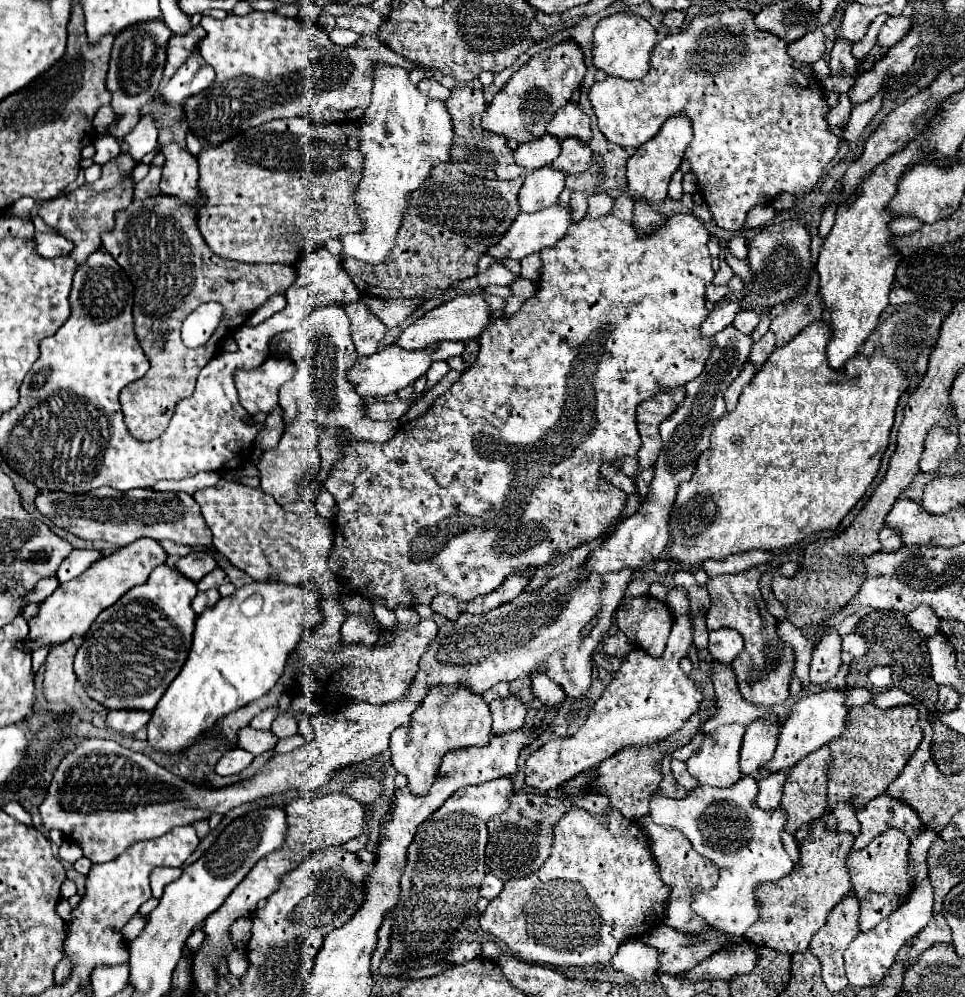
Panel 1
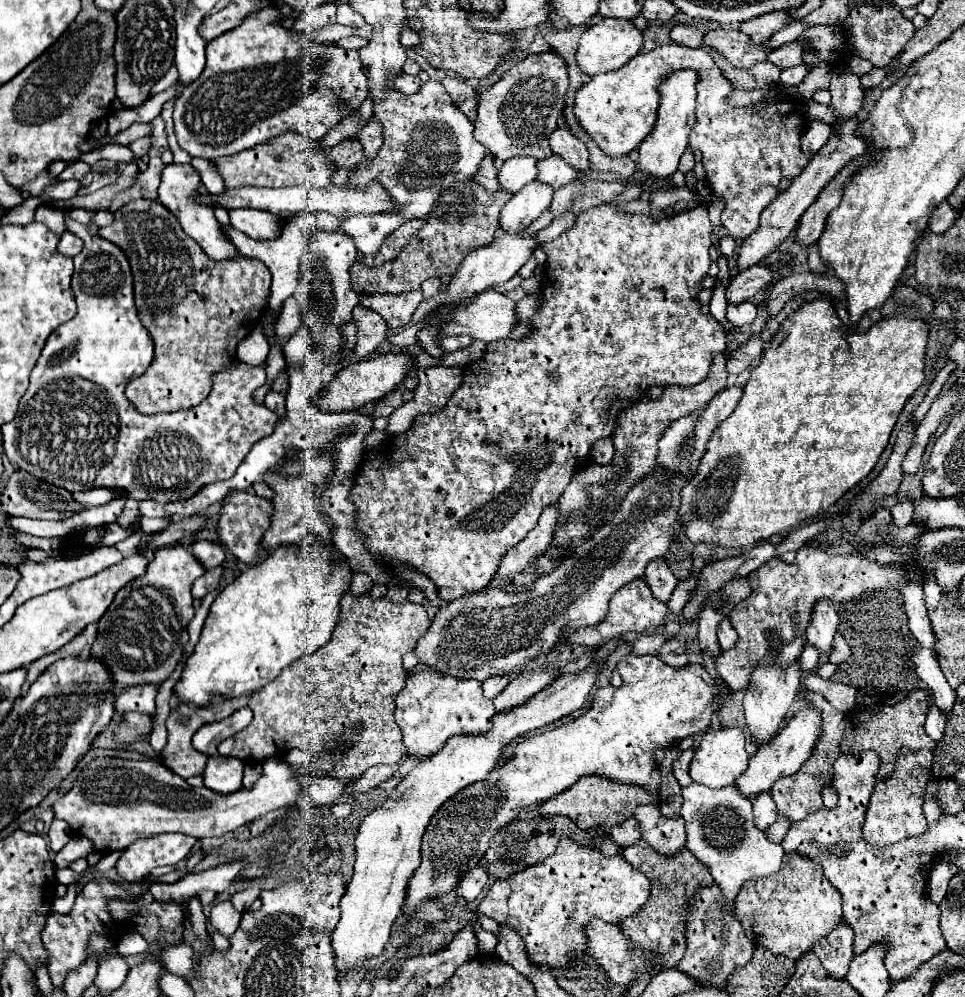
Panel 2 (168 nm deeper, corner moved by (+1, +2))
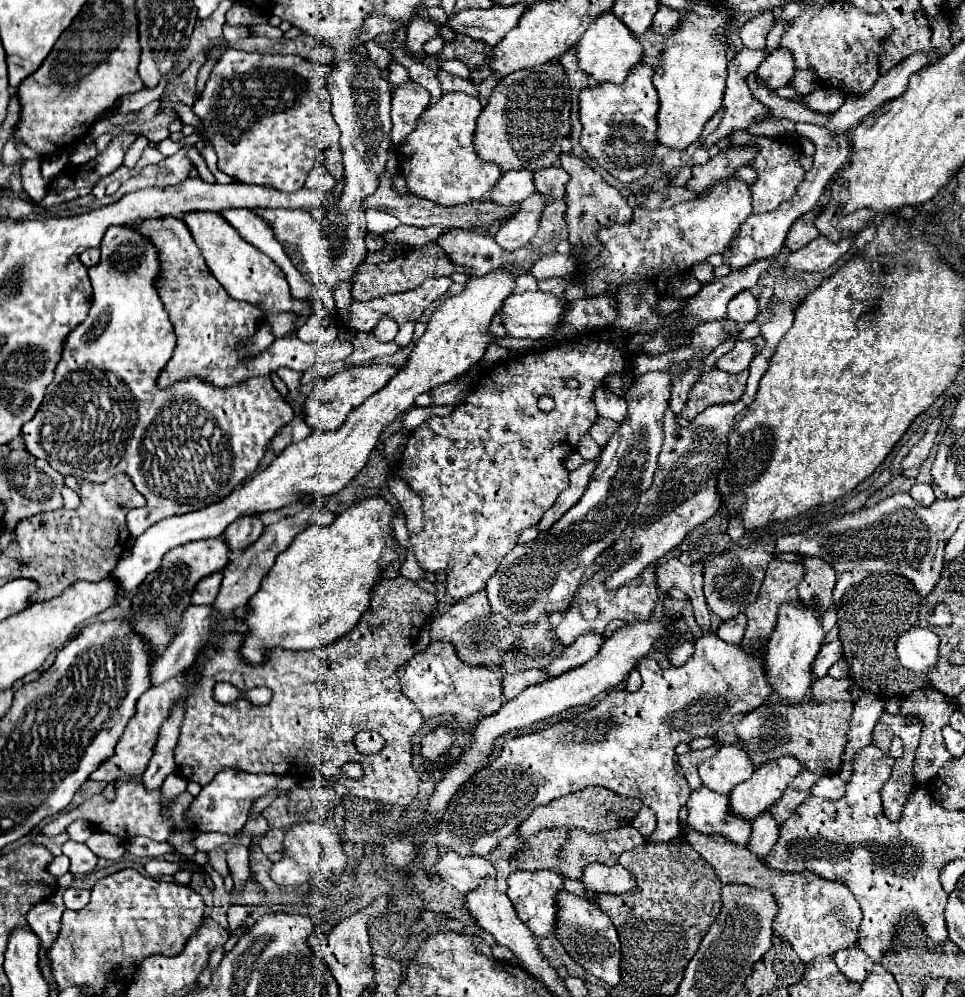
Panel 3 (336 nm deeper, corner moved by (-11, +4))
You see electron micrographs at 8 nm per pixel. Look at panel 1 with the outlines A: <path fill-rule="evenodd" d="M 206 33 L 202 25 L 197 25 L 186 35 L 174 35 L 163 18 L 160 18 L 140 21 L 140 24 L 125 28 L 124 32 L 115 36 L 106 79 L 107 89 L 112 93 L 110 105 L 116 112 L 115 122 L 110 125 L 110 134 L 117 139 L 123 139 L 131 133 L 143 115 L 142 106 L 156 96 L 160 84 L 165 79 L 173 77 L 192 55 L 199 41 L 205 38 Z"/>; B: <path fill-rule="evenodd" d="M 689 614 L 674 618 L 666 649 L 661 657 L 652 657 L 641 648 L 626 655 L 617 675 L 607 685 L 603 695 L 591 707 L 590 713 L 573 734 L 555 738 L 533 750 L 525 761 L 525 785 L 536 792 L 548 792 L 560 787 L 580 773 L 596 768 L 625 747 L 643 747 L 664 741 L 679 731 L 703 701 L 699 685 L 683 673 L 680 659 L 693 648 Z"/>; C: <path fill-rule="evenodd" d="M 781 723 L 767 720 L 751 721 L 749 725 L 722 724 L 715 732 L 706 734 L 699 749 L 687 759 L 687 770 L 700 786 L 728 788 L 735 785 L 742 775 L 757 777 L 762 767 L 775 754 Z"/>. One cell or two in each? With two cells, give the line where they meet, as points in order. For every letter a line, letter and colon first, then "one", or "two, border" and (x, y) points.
A: two, border (173, 33), (166, 44), (166, 60), (162, 73), (165, 78)
B: one
C: two, border (746, 726), (739, 752), (739, 767), (743, 774)

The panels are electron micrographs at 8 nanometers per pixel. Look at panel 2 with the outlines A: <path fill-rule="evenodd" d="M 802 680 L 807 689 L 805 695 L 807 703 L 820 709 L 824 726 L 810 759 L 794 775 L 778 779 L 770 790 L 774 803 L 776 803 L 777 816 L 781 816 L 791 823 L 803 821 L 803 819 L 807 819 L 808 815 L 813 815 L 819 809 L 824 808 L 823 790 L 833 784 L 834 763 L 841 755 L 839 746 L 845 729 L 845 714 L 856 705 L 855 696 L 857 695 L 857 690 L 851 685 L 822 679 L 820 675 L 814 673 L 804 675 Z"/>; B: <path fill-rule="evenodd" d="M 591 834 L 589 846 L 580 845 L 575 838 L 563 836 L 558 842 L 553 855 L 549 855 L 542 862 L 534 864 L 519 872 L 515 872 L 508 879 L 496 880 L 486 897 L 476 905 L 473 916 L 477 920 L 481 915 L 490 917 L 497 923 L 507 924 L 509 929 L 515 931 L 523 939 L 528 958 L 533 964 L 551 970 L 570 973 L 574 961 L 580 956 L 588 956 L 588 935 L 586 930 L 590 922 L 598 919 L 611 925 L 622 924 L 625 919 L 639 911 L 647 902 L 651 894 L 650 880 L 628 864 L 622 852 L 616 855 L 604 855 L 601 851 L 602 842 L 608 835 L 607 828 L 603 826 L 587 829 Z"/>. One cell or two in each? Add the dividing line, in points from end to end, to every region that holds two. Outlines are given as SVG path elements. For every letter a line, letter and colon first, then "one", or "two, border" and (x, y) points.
A: two, border (807, 691), (821, 694), (837, 710), (844, 714)
B: one

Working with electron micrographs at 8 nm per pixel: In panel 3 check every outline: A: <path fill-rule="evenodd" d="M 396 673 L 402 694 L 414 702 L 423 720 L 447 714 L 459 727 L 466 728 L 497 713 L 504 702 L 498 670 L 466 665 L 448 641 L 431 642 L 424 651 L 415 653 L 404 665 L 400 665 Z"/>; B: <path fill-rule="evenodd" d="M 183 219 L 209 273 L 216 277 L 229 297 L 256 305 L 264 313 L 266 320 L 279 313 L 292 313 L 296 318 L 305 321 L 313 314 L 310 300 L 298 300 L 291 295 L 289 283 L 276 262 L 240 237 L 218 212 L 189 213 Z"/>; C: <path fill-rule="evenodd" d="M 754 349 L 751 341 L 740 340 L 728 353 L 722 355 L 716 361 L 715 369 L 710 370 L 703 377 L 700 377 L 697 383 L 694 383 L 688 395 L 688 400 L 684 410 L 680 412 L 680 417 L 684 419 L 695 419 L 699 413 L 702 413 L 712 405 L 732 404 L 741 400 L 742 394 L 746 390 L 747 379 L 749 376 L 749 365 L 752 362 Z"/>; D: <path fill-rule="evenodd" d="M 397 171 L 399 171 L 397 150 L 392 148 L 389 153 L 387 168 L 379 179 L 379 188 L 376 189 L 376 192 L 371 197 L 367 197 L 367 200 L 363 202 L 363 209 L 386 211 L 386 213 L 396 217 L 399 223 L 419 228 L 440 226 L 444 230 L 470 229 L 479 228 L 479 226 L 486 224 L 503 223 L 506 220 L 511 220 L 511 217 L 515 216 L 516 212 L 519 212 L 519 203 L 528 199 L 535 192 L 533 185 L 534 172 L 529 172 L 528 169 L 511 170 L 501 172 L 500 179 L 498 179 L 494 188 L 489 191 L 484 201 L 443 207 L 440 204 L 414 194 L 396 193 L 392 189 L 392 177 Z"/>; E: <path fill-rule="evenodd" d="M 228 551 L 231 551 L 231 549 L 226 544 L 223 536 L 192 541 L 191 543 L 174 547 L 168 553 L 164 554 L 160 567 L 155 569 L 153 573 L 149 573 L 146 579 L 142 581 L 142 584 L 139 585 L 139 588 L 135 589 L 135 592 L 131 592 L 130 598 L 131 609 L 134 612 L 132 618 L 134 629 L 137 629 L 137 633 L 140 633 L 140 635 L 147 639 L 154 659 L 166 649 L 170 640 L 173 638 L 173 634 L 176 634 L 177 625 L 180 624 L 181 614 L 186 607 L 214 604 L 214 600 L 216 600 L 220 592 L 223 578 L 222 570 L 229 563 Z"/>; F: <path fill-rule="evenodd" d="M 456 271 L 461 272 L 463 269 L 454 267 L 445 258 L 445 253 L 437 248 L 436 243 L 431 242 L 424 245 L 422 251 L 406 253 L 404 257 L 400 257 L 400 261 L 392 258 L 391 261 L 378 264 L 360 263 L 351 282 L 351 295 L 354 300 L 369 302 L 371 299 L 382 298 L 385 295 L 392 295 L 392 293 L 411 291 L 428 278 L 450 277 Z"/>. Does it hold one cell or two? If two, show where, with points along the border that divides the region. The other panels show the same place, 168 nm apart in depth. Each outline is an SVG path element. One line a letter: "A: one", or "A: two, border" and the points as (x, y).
A: one
B: one
C: two, border (715, 369), (733, 373), (745, 369), (748, 370)
D: two, border (486, 199), (500, 205), (518, 206)
E: two, border (221, 571), (216, 570), (207, 574), (193, 587), (190, 596), (191, 605)
F: one

